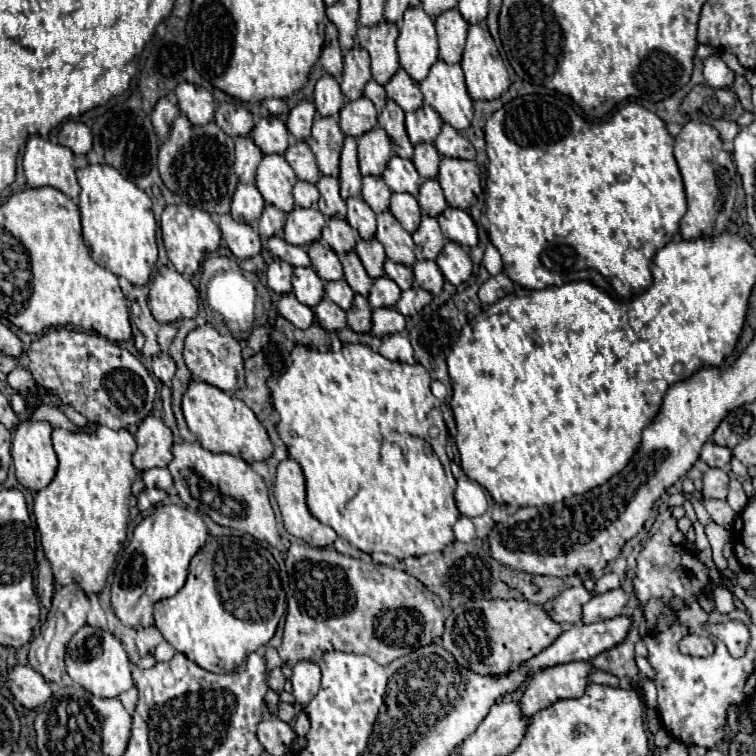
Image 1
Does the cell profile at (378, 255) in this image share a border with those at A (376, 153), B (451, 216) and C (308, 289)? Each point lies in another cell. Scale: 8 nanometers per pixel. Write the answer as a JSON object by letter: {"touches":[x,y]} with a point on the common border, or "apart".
{"A":"apart","B":"apart","C":"apart"}

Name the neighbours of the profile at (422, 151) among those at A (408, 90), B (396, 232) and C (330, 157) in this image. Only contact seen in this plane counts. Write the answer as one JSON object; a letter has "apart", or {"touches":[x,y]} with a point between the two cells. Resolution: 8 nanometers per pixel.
{"A":"apart","B":"apart","C":"apart"}

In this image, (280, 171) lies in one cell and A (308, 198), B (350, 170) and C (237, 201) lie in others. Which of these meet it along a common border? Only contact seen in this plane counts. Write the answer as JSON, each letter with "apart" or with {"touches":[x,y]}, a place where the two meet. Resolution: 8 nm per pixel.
{"A":{"touches":[291,192]},"B":"apart","C":{"touches":[260,193]}}

